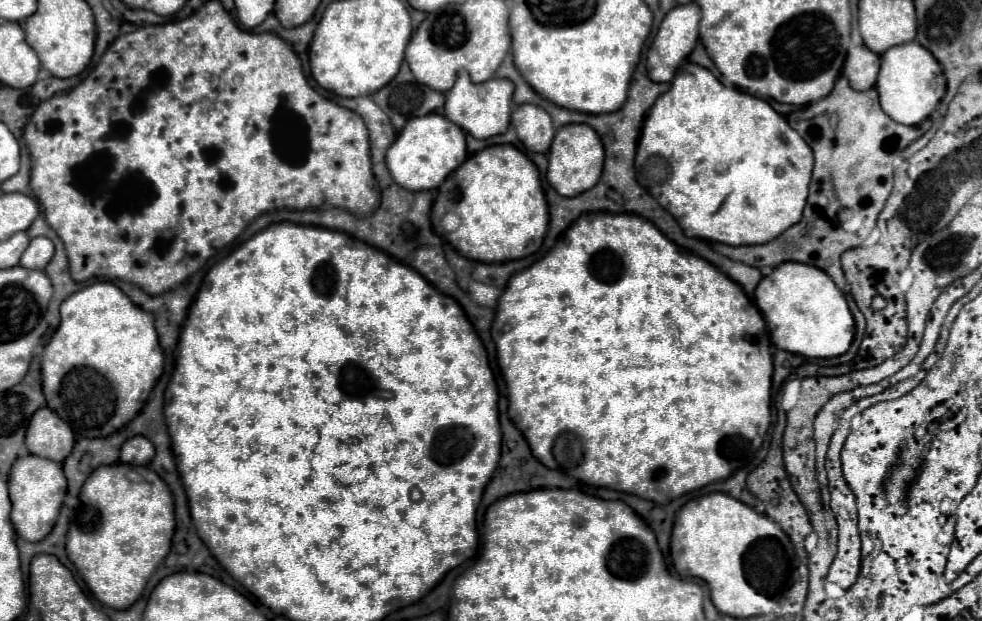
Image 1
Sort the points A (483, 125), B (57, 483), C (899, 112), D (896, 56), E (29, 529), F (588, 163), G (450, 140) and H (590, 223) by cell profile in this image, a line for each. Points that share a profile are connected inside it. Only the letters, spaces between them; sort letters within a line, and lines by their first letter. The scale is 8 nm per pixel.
A
B E
C D
F
G
H

